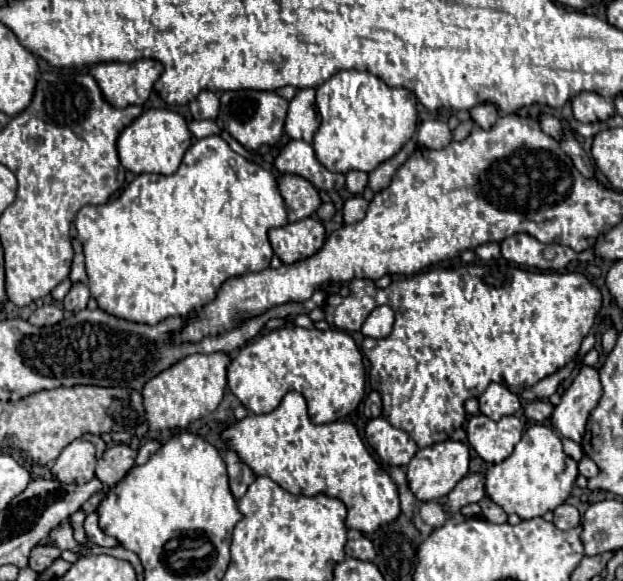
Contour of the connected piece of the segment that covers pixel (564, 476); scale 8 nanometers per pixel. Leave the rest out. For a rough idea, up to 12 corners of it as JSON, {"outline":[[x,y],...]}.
{"outline":[[531,425],[487,469],[485,493],[533,519],[565,503],[577,463]]}

